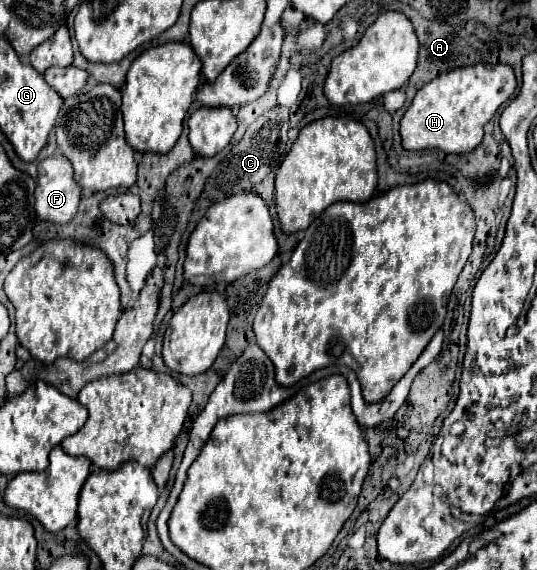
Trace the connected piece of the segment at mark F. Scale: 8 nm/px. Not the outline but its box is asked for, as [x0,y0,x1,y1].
[35,155,79,223]

